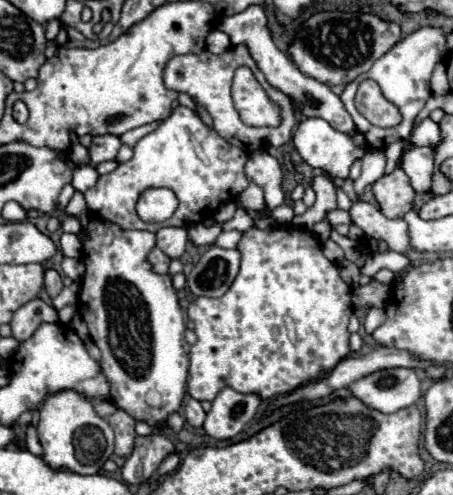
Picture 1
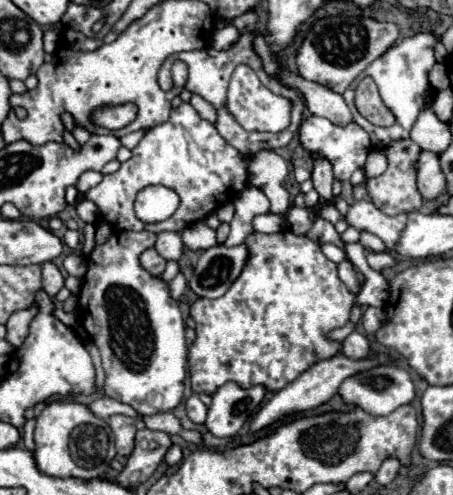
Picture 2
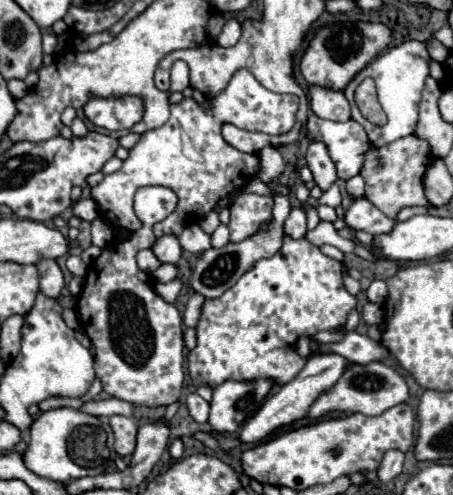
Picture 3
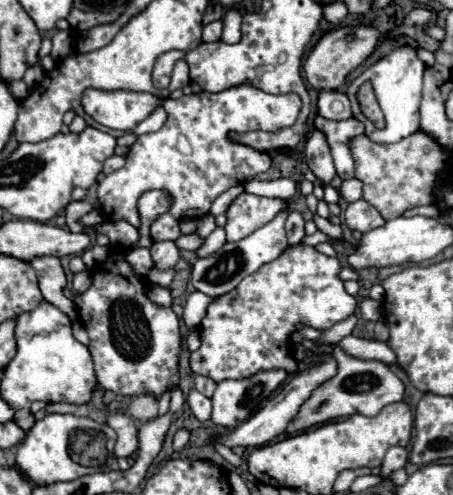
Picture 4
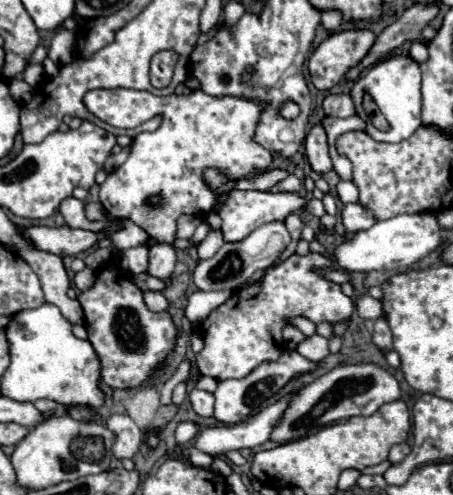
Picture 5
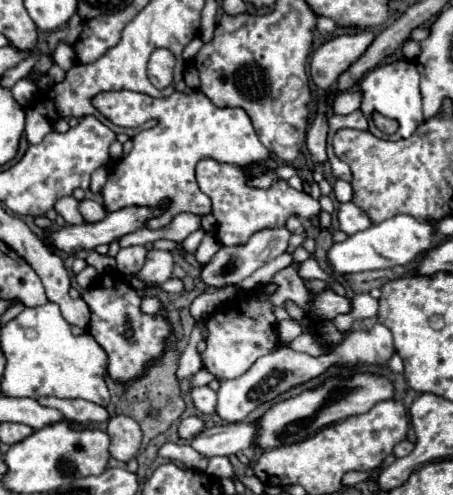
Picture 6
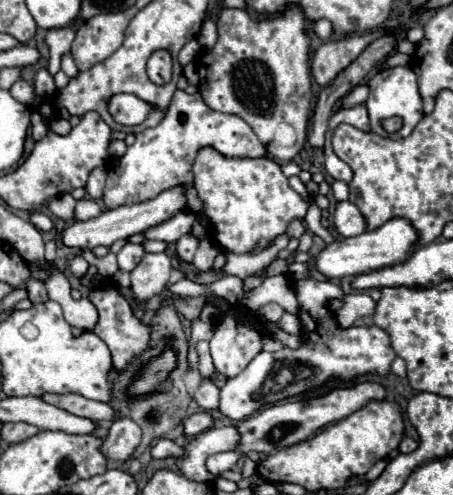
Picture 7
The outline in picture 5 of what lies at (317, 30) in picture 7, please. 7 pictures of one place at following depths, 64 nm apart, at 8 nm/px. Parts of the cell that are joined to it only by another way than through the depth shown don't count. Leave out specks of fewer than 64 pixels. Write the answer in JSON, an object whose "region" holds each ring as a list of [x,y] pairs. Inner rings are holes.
{"region":[[[330,10],[330,12],[322,12],[322,22],[320,22],[328,32],[336,32],[342,24],[342,16],[340,12],[336,10]]]}

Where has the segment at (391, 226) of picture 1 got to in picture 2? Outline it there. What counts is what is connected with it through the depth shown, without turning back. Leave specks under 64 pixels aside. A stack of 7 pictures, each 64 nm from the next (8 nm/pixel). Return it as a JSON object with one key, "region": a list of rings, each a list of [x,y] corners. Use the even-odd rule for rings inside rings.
{"region":[[[360,200],[354,202],[344,218],[350,226],[354,226],[356,230],[366,230],[376,234],[378,238],[384,240],[384,244],[388,250],[394,250],[394,244],[398,242],[400,230],[404,228],[408,214],[402,212],[398,216],[386,216],[384,212],[380,212],[372,202],[368,200]]]}

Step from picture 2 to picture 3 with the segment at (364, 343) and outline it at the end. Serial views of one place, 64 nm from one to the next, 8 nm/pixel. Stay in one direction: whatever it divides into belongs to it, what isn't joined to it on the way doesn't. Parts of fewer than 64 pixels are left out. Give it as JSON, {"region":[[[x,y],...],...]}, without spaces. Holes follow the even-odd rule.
{"region":[[[348,332],[340,342],[328,344],[328,348],[330,352],[336,352],[346,360],[354,360],[360,364],[382,360],[386,356],[386,350],[382,344],[370,340],[368,336],[360,336],[356,332]]]}

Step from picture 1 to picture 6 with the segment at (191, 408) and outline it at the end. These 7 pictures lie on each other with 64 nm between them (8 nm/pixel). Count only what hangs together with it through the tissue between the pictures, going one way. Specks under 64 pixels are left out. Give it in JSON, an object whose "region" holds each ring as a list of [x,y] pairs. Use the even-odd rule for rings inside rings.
{"region":[[[210,386],[192,388],[190,396],[202,414],[212,414],[216,410],[216,392]]]}

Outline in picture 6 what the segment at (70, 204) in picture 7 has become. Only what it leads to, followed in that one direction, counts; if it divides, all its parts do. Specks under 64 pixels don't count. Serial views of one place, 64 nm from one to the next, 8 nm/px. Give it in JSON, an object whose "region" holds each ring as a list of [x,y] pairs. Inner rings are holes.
{"region":[[[64,196],[64,198],[60,198],[54,208],[56,208],[56,212],[58,212],[62,218],[66,218],[66,222],[70,222],[70,224],[82,224],[82,222],[84,222],[82,216],[80,216],[80,212],[78,212],[78,200],[76,200],[74,196]]]}

